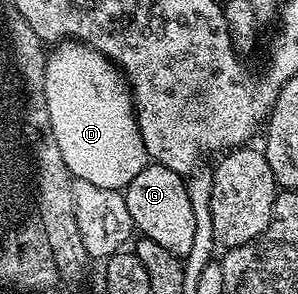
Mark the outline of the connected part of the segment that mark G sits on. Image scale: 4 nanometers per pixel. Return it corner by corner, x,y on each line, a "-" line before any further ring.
153,162
147,163
136,178
124,190
128,213
134,220
134,227
147,240
160,242
164,250
176,254
180,258
186,257
192,248
195,237
195,219
192,205
188,200
187,181
183,173
173,172
164,166

